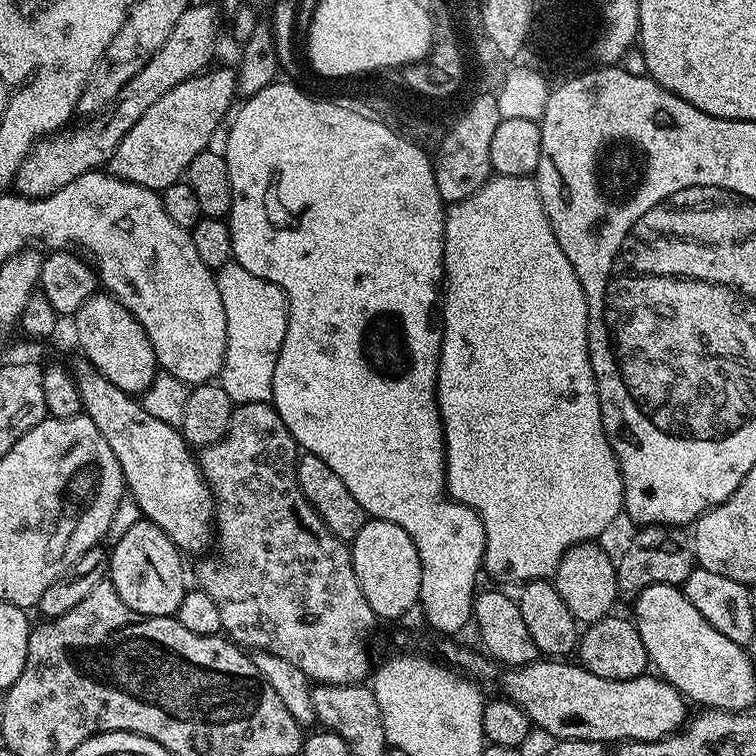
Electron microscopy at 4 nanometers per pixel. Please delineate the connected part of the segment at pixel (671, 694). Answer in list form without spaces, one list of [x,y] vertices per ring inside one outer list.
[[[537,658],[532,664],[524,664],[520,668],[514,668],[505,671],[504,676],[504,692],[503,695],[527,714],[529,721],[533,725],[536,724],[545,732],[546,735],[552,736],[556,740],[599,740],[601,742],[631,742],[633,740],[664,740],[673,732],[677,731],[689,719],[689,705],[686,703],[683,696],[675,688],[673,684],[667,684],[665,680],[660,679],[656,674],[645,674],[638,678],[630,678],[629,680],[615,680],[614,678],[598,678],[598,674],[590,674],[590,670],[586,670],[579,663],[565,662],[560,658]]]

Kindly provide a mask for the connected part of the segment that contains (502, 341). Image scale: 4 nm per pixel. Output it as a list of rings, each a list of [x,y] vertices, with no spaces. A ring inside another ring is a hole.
[[[497,176],[484,181],[484,185],[476,191],[473,196],[460,200],[447,209],[444,217],[444,278],[446,291],[442,296],[442,331],[444,337],[440,343],[440,365],[436,375],[436,401],[440,407],[440,421],[444,427],[444,478],[449,497],[460,504],[465,504],[474,509],[482,518],[482,526],[486,534],[486,546],[484,547],[483,571],[488,572],[496,580],[546,580],[555,577],[562,558],[576,544],[586,544],[595,541],[619,516],[622,516],[624,507],[624,483],[618,466],[618,458],[610,446],[610,442],[604,433],[602,426],[602,414],[600,413],[600,395],[596,389],[594,370],[588,353],[588,303],[586,294],[582,290],[582,282],[578,282],[578,274],[574,274],[574,266],[570,266],[570,258],[562,254],[562,246],[558,246],[558,238],[554,238],[554,230],[546,218],[546,210],[542,206],[542,198],[538,194],[538,186],[532,176]]]

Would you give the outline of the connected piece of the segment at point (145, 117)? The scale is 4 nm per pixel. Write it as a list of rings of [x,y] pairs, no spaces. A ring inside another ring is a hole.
[[[231,67],[215,68],[199,76],[192,76],[189,80],[178,82],[174,90],[162,94],[162,98],[158,98],[158,102],[154,102],[154,106],[150,106],[150,110],[146,110],[146,114],[142,114],[142,118],[138,118],[134,126],[130,126],[130,134],[126,134],[122,142],[118,142],[118,150],[114,150],[114,154],[108,159],[107,171],[119,180],[153,190],[163,190],[171,184],[181,183],[190,162],[194,162],[198,154],[209,151],[211,144],[208,143],[211,142],[212,135],[219,130],[232,99],[237,99],[238,96],[235,71]]]

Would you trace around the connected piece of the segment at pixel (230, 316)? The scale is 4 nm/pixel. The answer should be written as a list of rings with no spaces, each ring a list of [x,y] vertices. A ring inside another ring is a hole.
[[[235,262],[224,264],[215,273],[218,294],[222,294],[222,310],[226,310],[226,354],[220,368],[218,383],[226,394],[230,394],[233,405],[250,402],[269,403],[274,386],[274,366],[278,366],[278,354],[288,329],[288,299],[284,291],[258,274],[250,274],[242,265]]]

